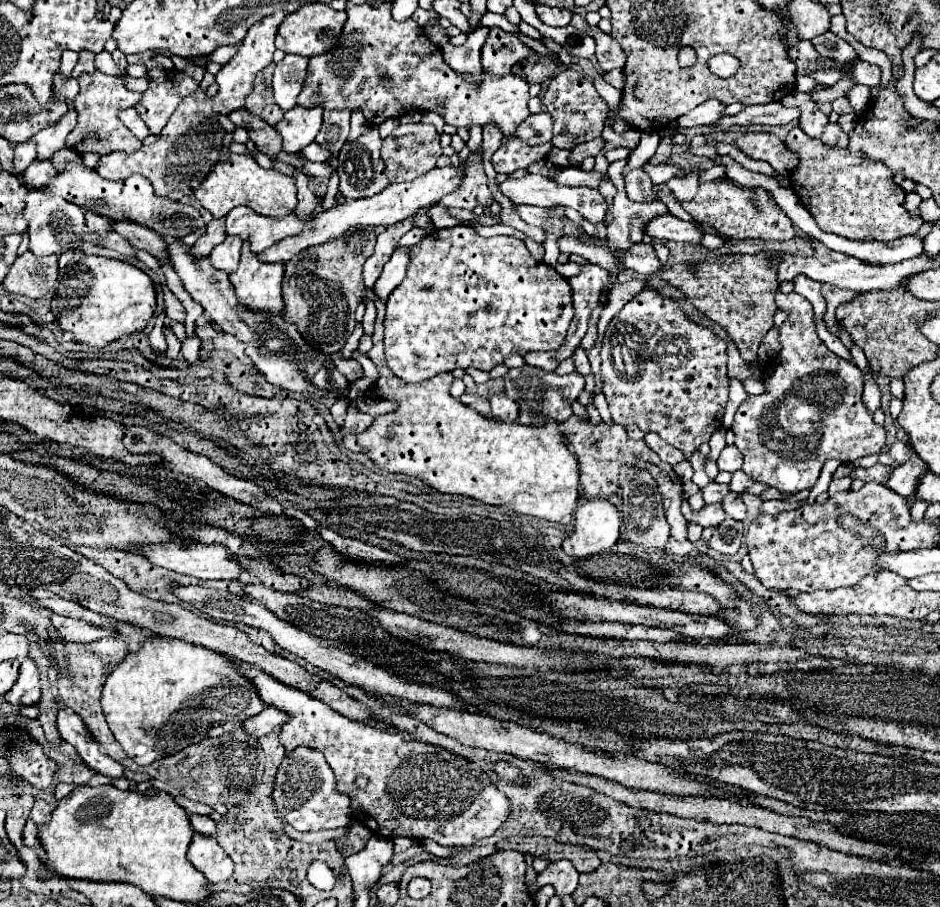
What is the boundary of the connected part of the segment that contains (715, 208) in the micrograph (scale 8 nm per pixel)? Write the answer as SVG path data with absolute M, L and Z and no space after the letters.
M731 179L707 181L699 185L693 201L679 201L679 205L699 223L719 229L723 235L733 239L793 239L795 229L787 213L773 203L765 189L741 189Z

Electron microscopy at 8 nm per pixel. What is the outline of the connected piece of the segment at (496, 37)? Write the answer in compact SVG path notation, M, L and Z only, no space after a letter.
M491 27L491 33L481 49L481 63L483 69L489 69L489 73L505 75L521 57L529 55L527 51L529 49L513 33Z

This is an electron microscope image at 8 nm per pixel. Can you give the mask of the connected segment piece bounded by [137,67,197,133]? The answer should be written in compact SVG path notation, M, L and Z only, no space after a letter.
M153 67L147 73L149 73L149 89L143 93L137 111L151 133L161 133L167 119L181 103L183 95L193 93L197 89L197 83L175 69L165 71Z

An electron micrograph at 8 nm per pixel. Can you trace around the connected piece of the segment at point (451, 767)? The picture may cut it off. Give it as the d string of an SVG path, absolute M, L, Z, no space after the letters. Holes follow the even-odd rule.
M237 663L239 671L245 671L245 675L251 677L251 681L257 685L257 691L261 693L261 699L267 705L275 705L277 709L285 709L291 715L291 721L283 725L281 729L281 743L287 751L293 751L299 745L313 745L315 749L321 749L325 753L325 759L329 761L329 767L335 771L337 779L337 789L347 793L351 797L351 809L353 817L367 825L377 837L385 839L395 839L399 835L411 837L411 839L433 839L439 845L475 845L479 839L493 835L501 823L509 817L511 813L511 803L509 799L493 785L479 785L479 775L469 775L467 777L467 761L463 757L457 757L455 753L449 753L447 749L439 745L431 745L425 741L415 741L407 739L397 731L387 731L375 725L365 725L357 723L353 719L347 719L333 711L329 705L325 705L319 699L313 699L311 695L293 689L275 677L267 675L265 671ZM363 775L369 779L369 785L365 789L355 787L355 777Z

